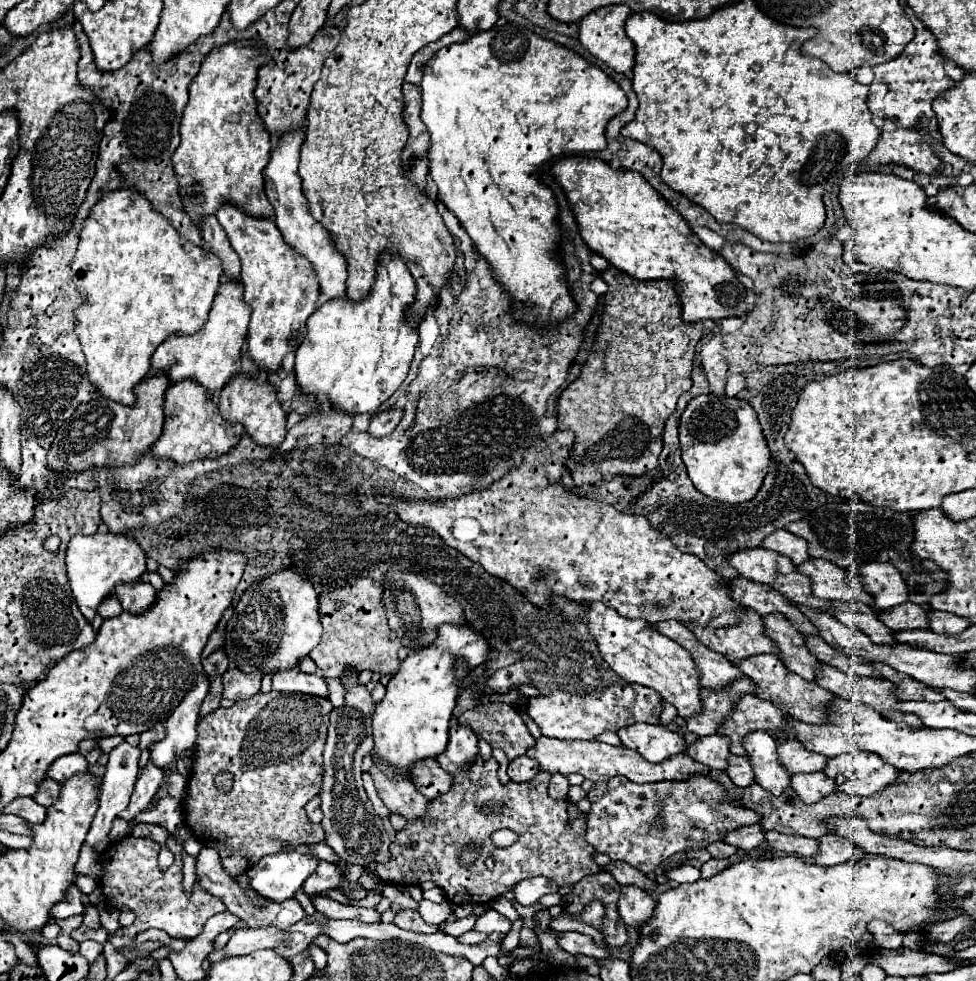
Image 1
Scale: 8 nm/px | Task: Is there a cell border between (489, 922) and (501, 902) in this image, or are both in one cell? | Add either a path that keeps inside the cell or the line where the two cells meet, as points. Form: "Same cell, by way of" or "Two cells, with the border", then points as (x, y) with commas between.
Two cells, with the border (488, 907), (493, 910), (497, 910), (500, 914), (503, 914), (506, 918), (508, 918), (508, 920), (510, 920), (510, 922), (512, 923)

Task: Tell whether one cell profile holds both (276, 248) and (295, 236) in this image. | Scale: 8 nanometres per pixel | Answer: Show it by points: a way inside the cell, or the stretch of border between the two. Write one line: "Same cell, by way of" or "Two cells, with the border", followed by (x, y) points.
Two cells, with the border (274, 219), (277, 228), (283, 235), (283, 240), (313, 265), (318, 278), (320, 293)

